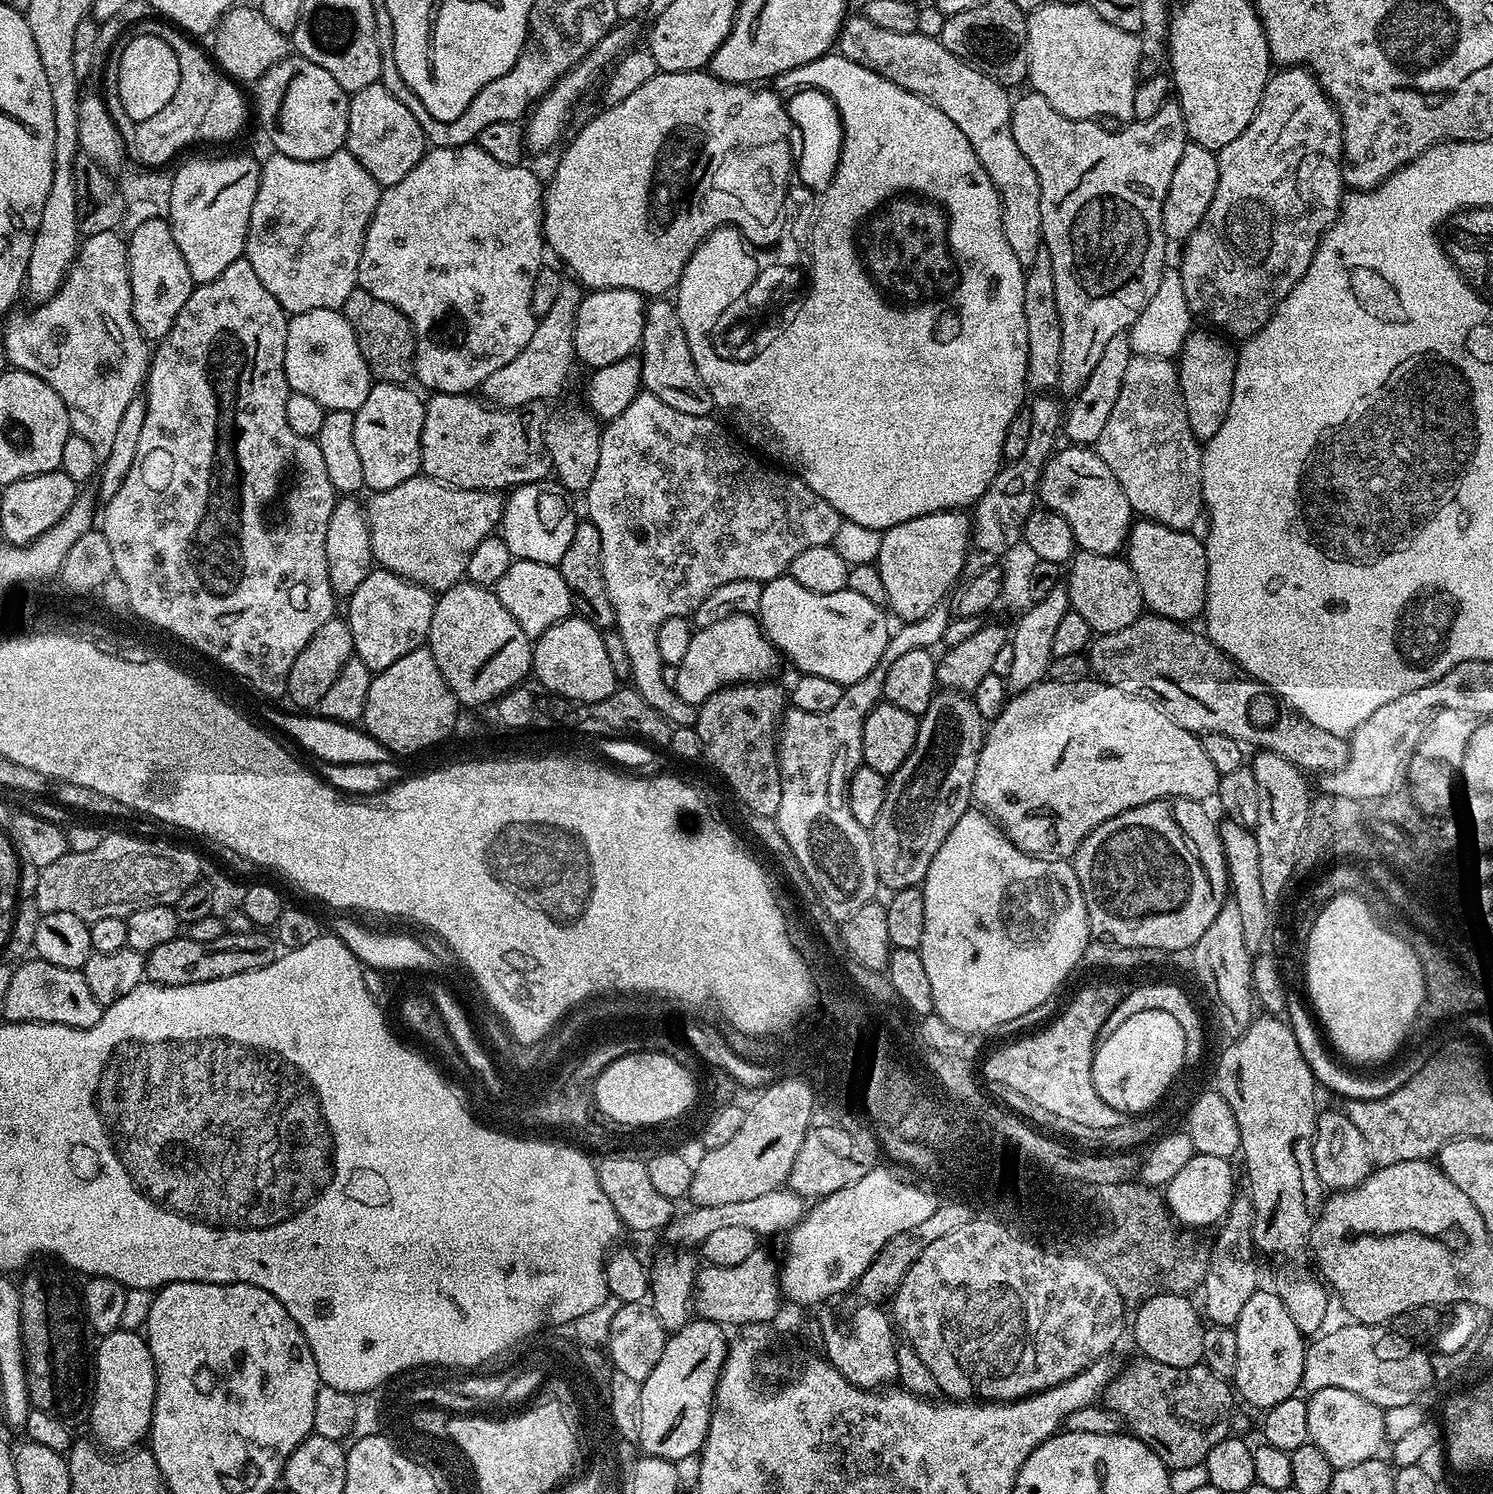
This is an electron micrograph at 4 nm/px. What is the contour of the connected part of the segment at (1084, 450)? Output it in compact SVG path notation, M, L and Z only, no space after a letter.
M1088 446L1067 447L1061 447L1049 456L1040 476L1039 503L1062 514L1062 518L1070 522L1070 530L1074 530L1079 551L1107 556L1117 555L1127 545L1128 531L1134 523L1130 502L1122 486L1118 486L1114 470L1110 470L1110 466L1102 462L1095 450Z

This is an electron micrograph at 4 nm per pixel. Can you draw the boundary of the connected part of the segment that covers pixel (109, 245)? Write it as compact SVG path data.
M119 231L103 232L102 234L94 234L93 236L83 237L82 243L76 253L76 260L72 267L68 270L68 277L64 280L64 285L54 293L51 298L46 301L37 303L33 312L13 311L11 315L3 321L4 324L4 348L3 355L8 357L9 365L12 368L20 368L24 372L34 374L38 378L42 378L42 382L46 382L54 390L54 394L58 394L58 398L62 398L62 402L68 411L68 427L75 435L86 438L86 442L90 442L90 446L94 446L94 450L102 458L107 455L110 446L114 446L114 437L118 431L118 422L122 422L122 414L126 414L126 406L130 406L130 402L141 391L142 385L148 379L148 366L150 363L150 344L145 340L144 336L138 330L138 322L134 322L132 317L132 287L130 286L130 270L128 269L128 246L125 237Z

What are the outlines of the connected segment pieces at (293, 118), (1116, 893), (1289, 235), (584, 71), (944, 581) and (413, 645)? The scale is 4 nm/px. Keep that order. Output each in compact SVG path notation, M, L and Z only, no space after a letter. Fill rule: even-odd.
M289 54L283 60L277 62L274 66L270 66L270 70L266 70L266 74L262 74L260 79L255 81L256 88L256 104L254 100L254 116L260 119L260 124L264 127L264 132L268 135L268 140L273 144L275 151L281 156L289 156L295 160L321 160L330 154L341 151L348 142L348 127L350 126L350 99L349 93L342 90L342 86L338 86L338 82L334 82L334 78L330 78L330 74L326 74L326 70L322 70L322 66L318 66L314 62L310 62L305 56L299 54Z
M1173 796L1166 800L1155 800L1146 802L1146 806L1138 806L1134 810L1126 810L1098 826L1080 843L1075 856L1071 857L1072 869L1076 872L1078 882L1082 886L1082 894L1086 902L1086 914L1088 915L1088 927L1091 935L1097 941L1107 941L1118 947L1152 947L1154 950L1164 951L1169 954L1175 952L1187 953L1206 934L1210 922L1218 918L1220 907L1226 903L1226 897L1230 892L1228 882L1228 867L1224 861L1224 851L1220 841L1220 830L1217 821L1208 817L1208 812L1199 800L1187 800L1181 796Z
M1284 66L1273 71L1262 90L1258 110L1254 114L1254 118L1250 118L1250 126L1246 126L1246 130L1242 130L1242 134L1238 134L1238 138L1234 138L1234 142L1230 142L1226 147L1219 149L1218 190L1214 194L1214 202L1210 202L1210 210L1206 210L1202 222L1198 222L1194 234L1190 234L1188 239L1183 241L1184 253L1180 256L1178 267L1189 313L1195 314L1197 317L1200 315L1202 319L1217 324L1217 326L1212 326L1229 337L1242 336L1240 338L1249 338L1264 328L1269 316L1275 312L1281 300L1286 298L1286 294L1290 294L1290 290L1294 290L1294 286L1298 286L1298 282L1304 277L1306 270L1310 270L1310 262L1314 258L1320 240L1340 214L1340 201L1346 195L1344 169L1342 167L1343 159L1344 135L1342 134L1340 115L1336 113L1336 105L1324 93L1315 76L1303 66Z
M632 22L617 23L606 35L598 38L598 42L575 64L572 69L560 78L556 85L546 93L542 99L532 105L527 117L524 129L524 143L527 151L548 152L560 140L560 135L568 128L568 119L580 100L580 95L588 88L588 83L600 72L603 64L611 65L617 59L618 54L623 53L629 47L628 44L636 36L637 25ZM628 44L628 45L627 45Z
M949 510L931 512L922 518L910 518L898 526L883 529L878 558L874 563L882 574L882 583L886 585L887 607L890 612L892 608L891 615L896 615L897 621L907 622L926 618L926 614L930 614L930 610L934 610L934 606L945 599L944 595L952 587L957 587L956 579L964 576L964 563L972 539L972 526L973 521L967 511Z
M373 567L372 572L366 574L365 580L358 585L358 590L354 590L354 594L346 600L348 604L346 619L350 626L350 634L354 638L352 650L355 659L366 662L368 669L375 674L394 666L398 658L425 647L430 634L430 618L434 618L436 601L437 597L427 588L423 588L421 584L415 584L412 580L402 578L393 572L387 572L385 568Z

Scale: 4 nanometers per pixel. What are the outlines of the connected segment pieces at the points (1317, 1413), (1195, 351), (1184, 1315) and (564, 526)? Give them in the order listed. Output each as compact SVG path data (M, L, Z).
M1318 1390L1307 1397L1310 1421L1309 1441L1326 1454L1334 1469L1354 1466L1357 1462L1375 1460L1381 1455L1380 1447L1386 1444L1383 1430L1385 1409L1350 1394L1350 1390Z
M1189 332L1178 353L1180 389L1186 406L1186 418L1190 422L1190 430L1200 442L1207 442L1214 438L1214 434L1218 434L1218 430L1222 430L1222 422L1226 422L1234 390L1236 352L1227 344L1229 341L1223 335L1212 332Z
M1160 1290L1157 1296L1152 1296L1143 1301L1136 1309L1136 1317L1130 1320L1130 1336L1136 1339L1136 1344L1141 1348L1143 1355L1154 1362L1162 1362L1162 1366L1175 1368L1189 1368L1202 1361L1202 1338L1204 1337L1205 1321L1201 1313L1191 1304L1187 1295L1175 1295L1173 1292Z
M548 482L521 484L507 493L502 535L513 558L559 565L562 554L566 554L570 538L574 538L578 516L568 505L569 497L559 487L553 487Z

